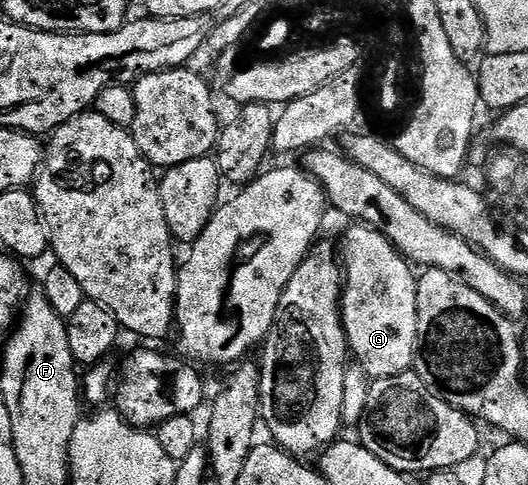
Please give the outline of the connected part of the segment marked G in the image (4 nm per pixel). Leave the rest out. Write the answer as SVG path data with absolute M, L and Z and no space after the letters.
M352 225L344 235L342 263L346 268L346 278L342 283L342 318L344 332L348 335L348 345L355 362L360 363L362 369L366 369L366 373L372 379L390 377L409 370L416 357L418 305L416 304L417 276L412 275L413 268L408 260L382 232L376 231L373 227Z

